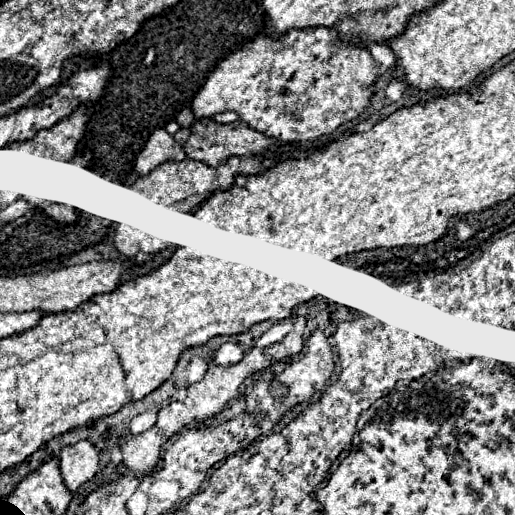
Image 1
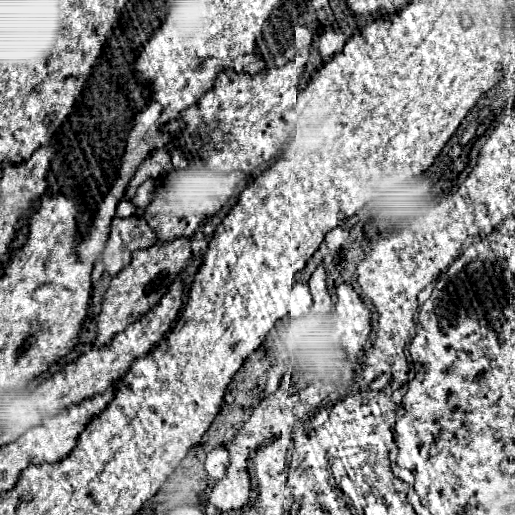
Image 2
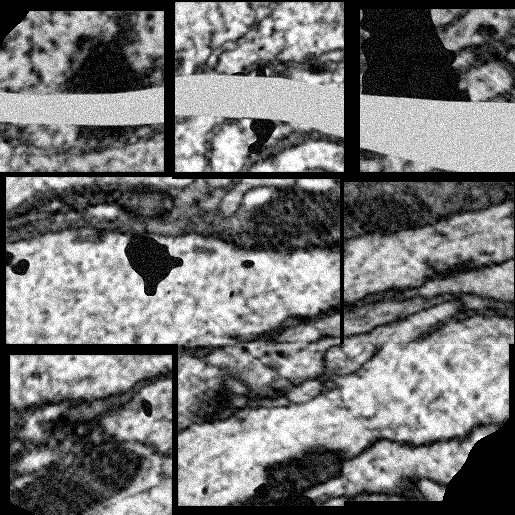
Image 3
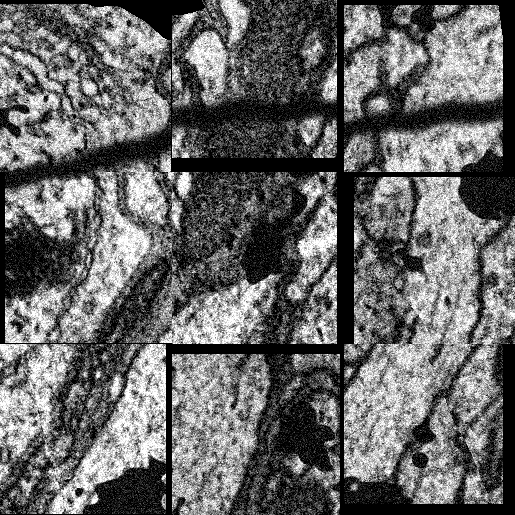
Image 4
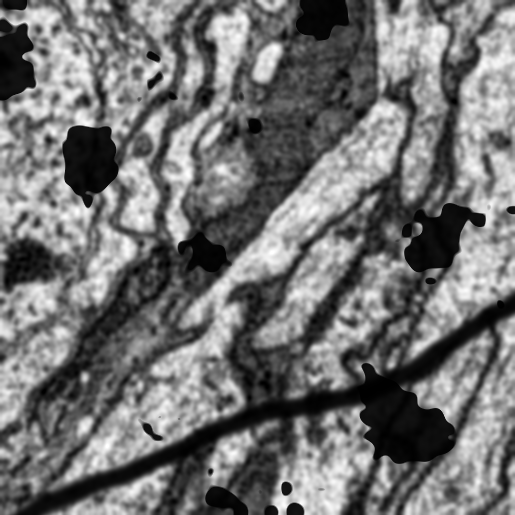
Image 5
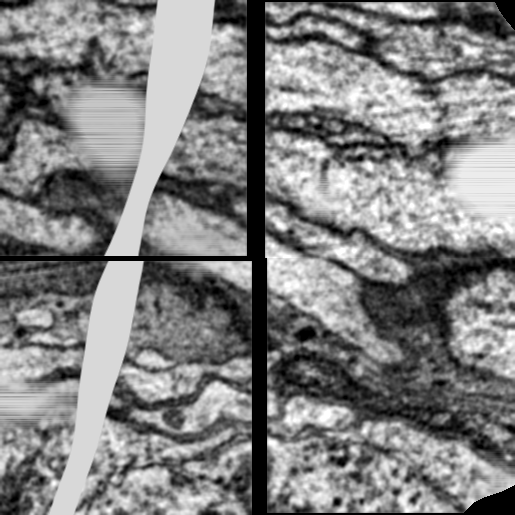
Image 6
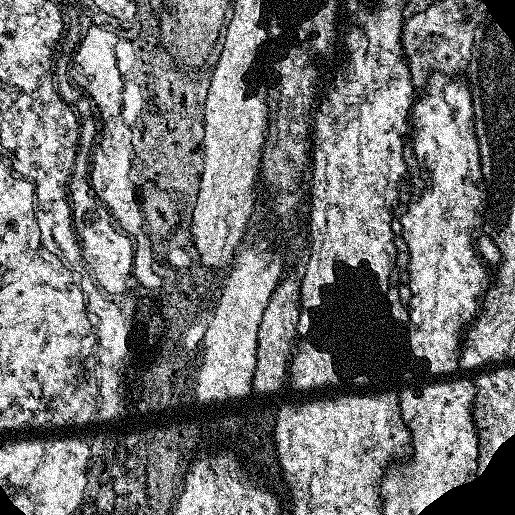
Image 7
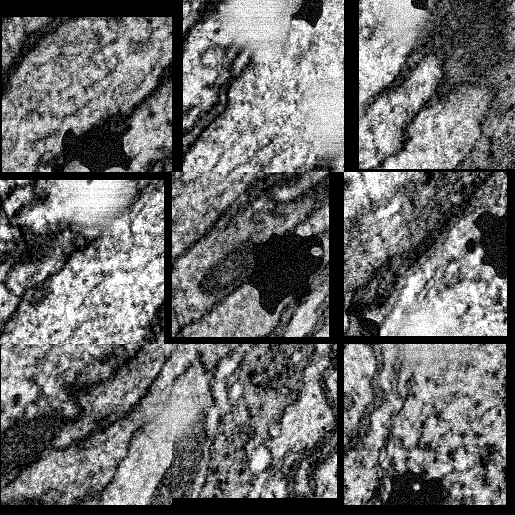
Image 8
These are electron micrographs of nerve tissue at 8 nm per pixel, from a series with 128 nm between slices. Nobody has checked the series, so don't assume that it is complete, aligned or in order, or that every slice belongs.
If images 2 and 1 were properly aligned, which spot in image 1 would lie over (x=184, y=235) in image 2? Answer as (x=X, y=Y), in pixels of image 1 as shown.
(x=210, y=174)

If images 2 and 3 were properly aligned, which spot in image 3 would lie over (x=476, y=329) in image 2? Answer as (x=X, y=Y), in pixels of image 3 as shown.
(x=130, y=43)

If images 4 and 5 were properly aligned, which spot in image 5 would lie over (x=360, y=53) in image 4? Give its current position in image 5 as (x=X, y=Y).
(x=418, y=56)

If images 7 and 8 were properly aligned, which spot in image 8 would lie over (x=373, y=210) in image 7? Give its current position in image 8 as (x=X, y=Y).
(x=122, y=243)

